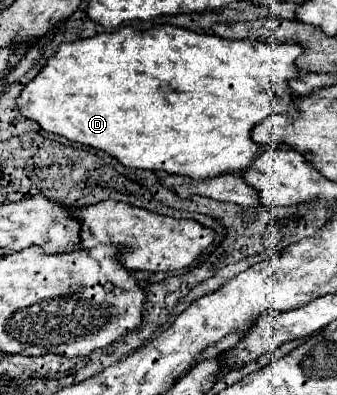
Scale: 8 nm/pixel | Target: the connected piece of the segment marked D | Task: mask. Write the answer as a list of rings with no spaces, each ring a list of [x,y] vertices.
[[[161,24],[161,26],[155,26],[145,32],[135,32],[135,30],[131,30],[131,26],[121,26],[119,30],[109,32],[109,34],[99,34],[99,36],[77,40],[71,44],[61,44],[57,54],[47,60],[45,68],[23,88],[21,96],[17,98],[17,106],[23,116],[35,120],[45,132],[53,132],[53,134],[63,136],[71,142],[79,142],[79,144],[87,144],[97,150],[105,150],[111,156],[115,156],[123,166],[129,166],[129,168],[131,166],[133,168],[147,168],[153,172],[165,170],[167,174],[181,174],[181,176],[189,176],[193,180],[205,180],[205,178],[213,178],[213,176],[221,176],[221,174],[229,174],[229,172],[239,174],[245,168],[249,168],[249,164],[253,164],[257,154],[267,150],[263,144],[257,144],[251,140],[251,130],[261,120],[265,120],[273,112],[287,114],[291,120],[299,118],[299,110],[295,108],[297,98],[293,96],[293,92],[289,88],[289,80],[301,78],[301,74],[303,74],[295,64],[295,60],[297,60],[297,56],[301,56],[301,52],[303,52],[303,48],[297,44],[271,44],[271,42],[259,42],[259,40],[227,40],[227,38],[221,38],[215,34],[199,34],[199,32],[177,28],[171,24]]]

